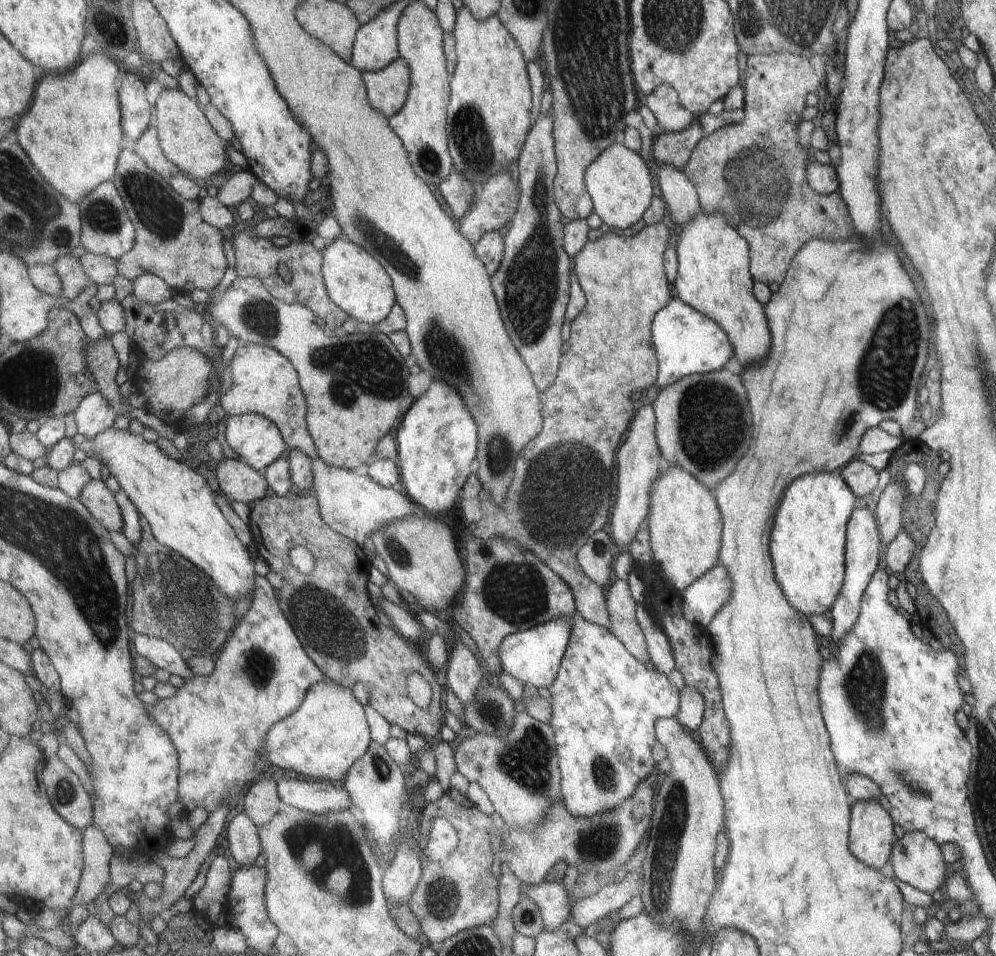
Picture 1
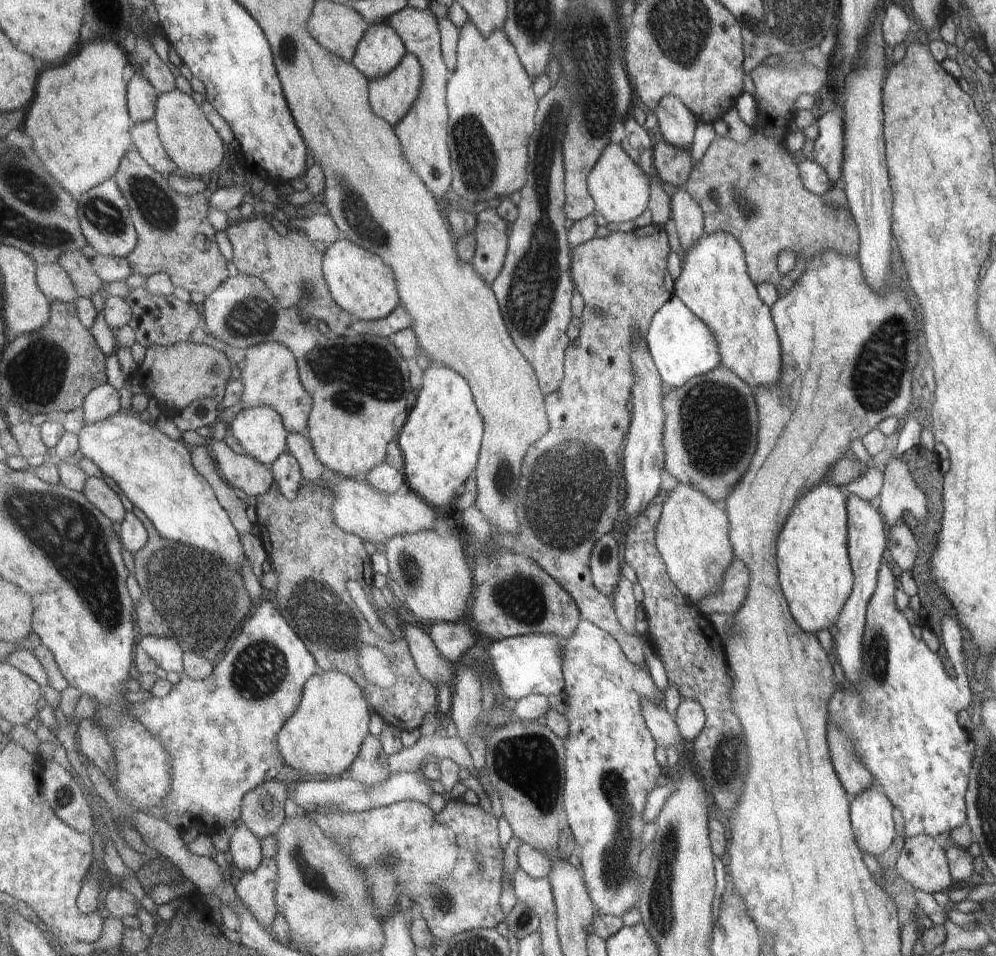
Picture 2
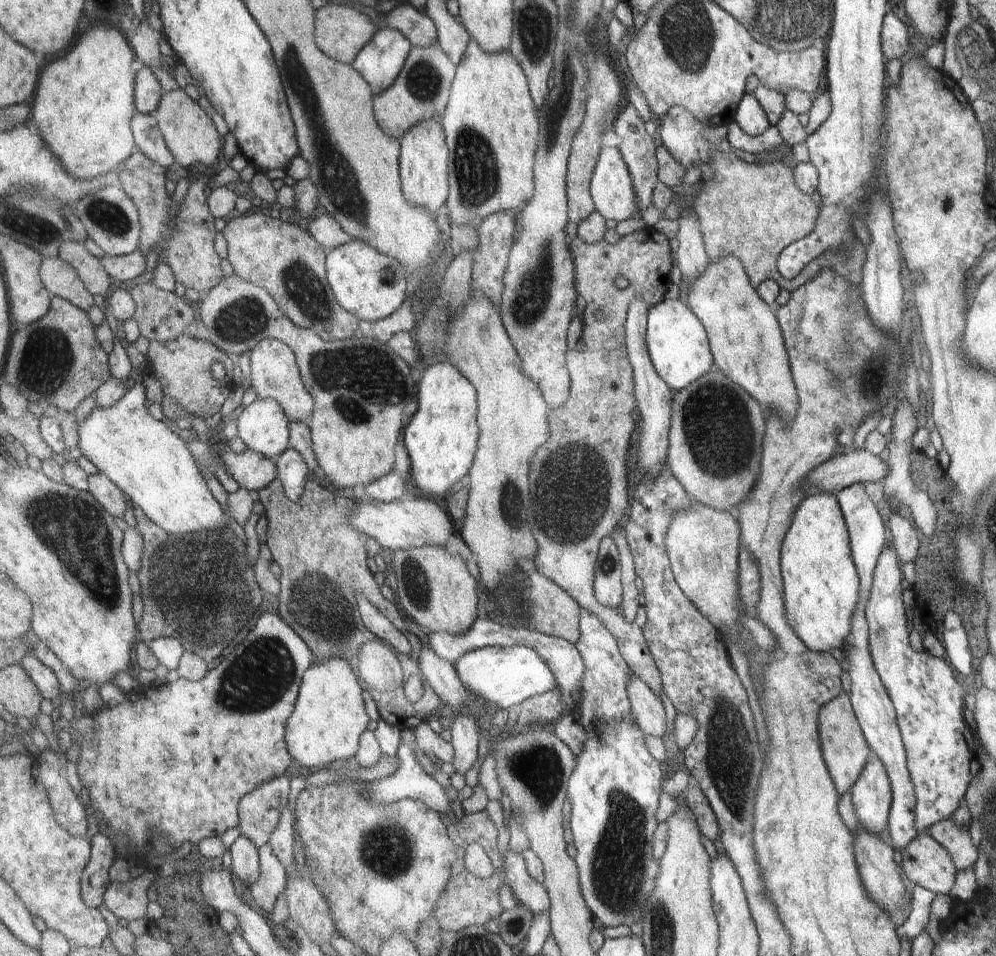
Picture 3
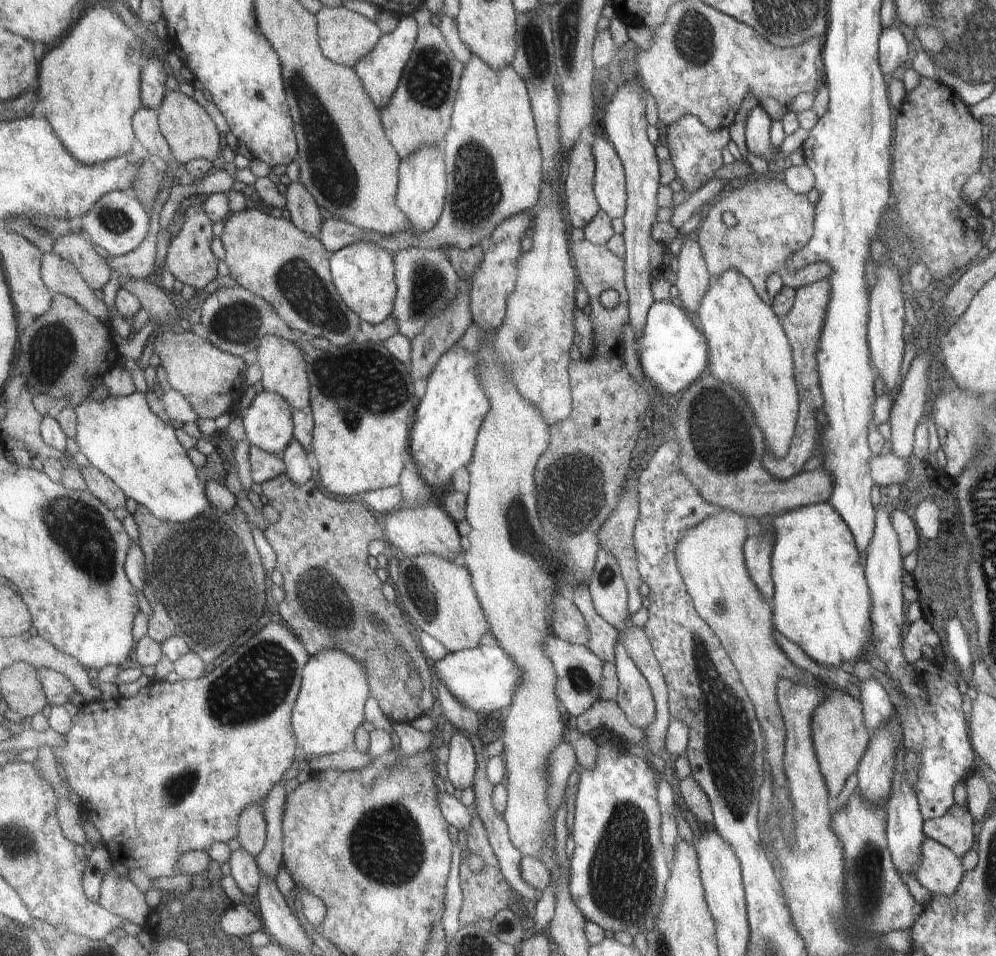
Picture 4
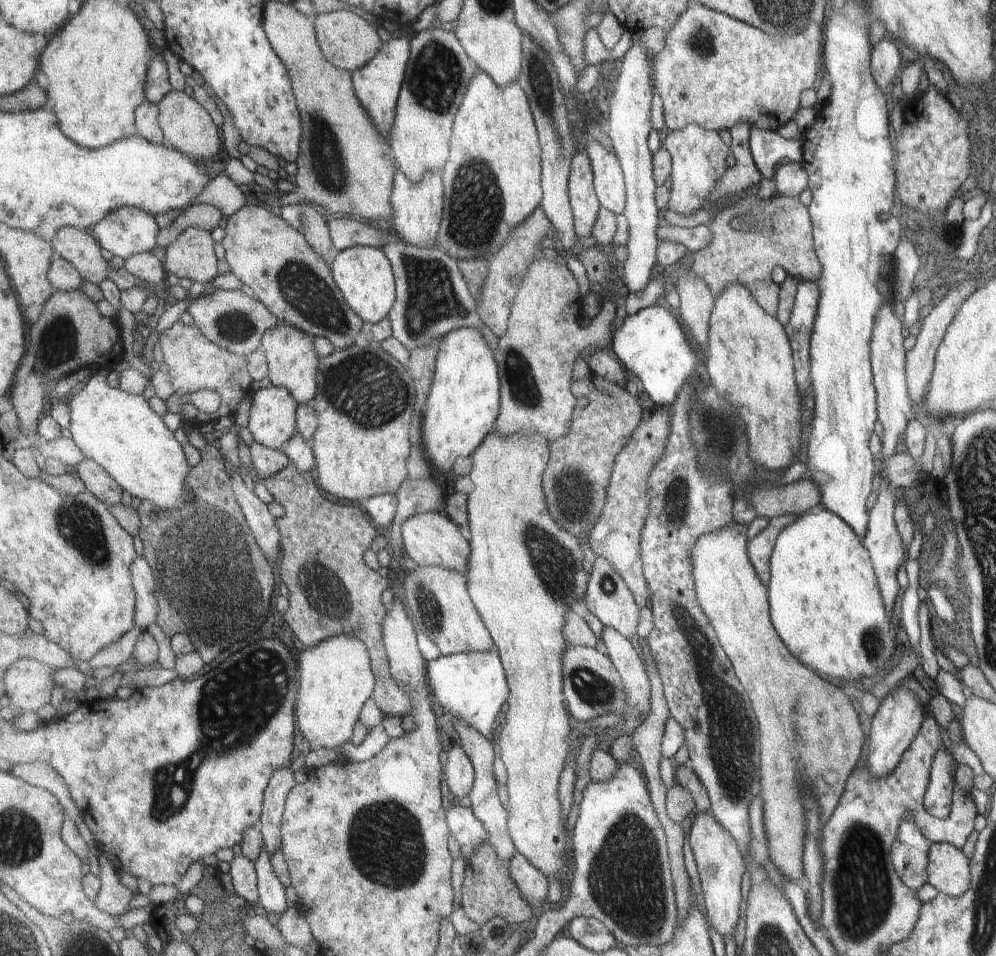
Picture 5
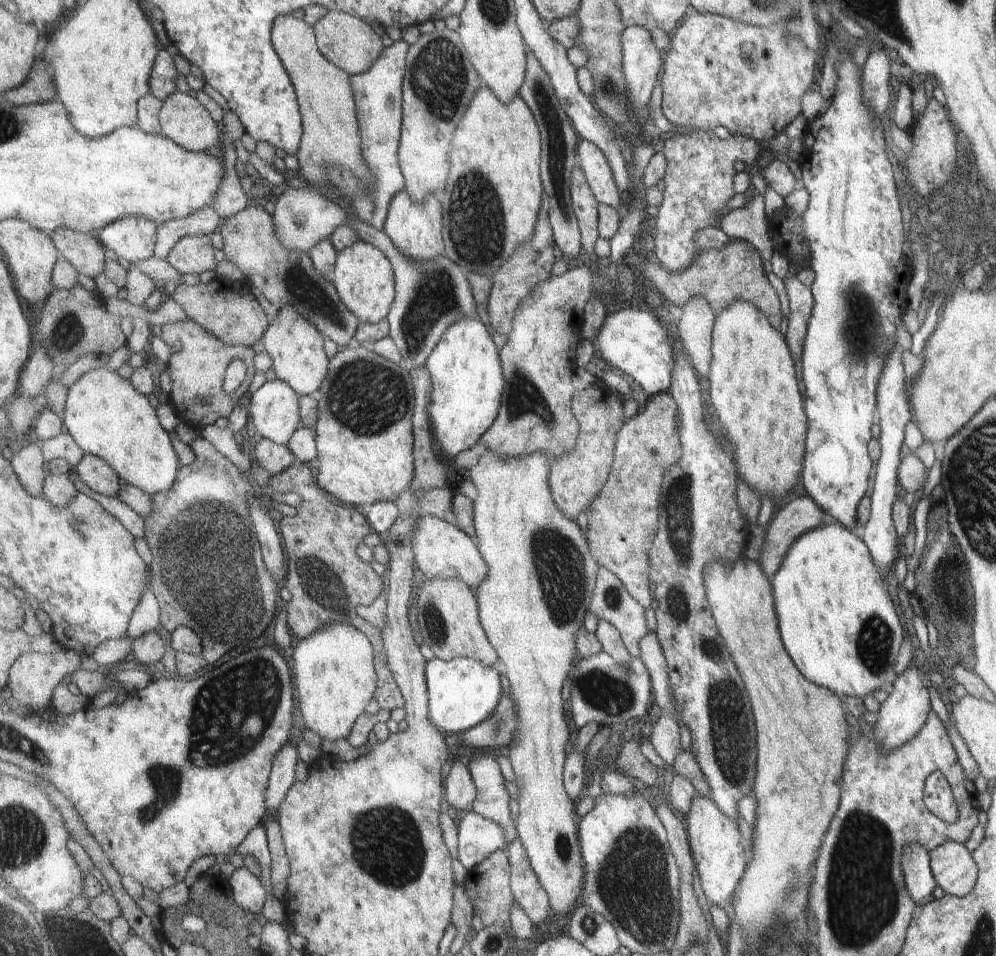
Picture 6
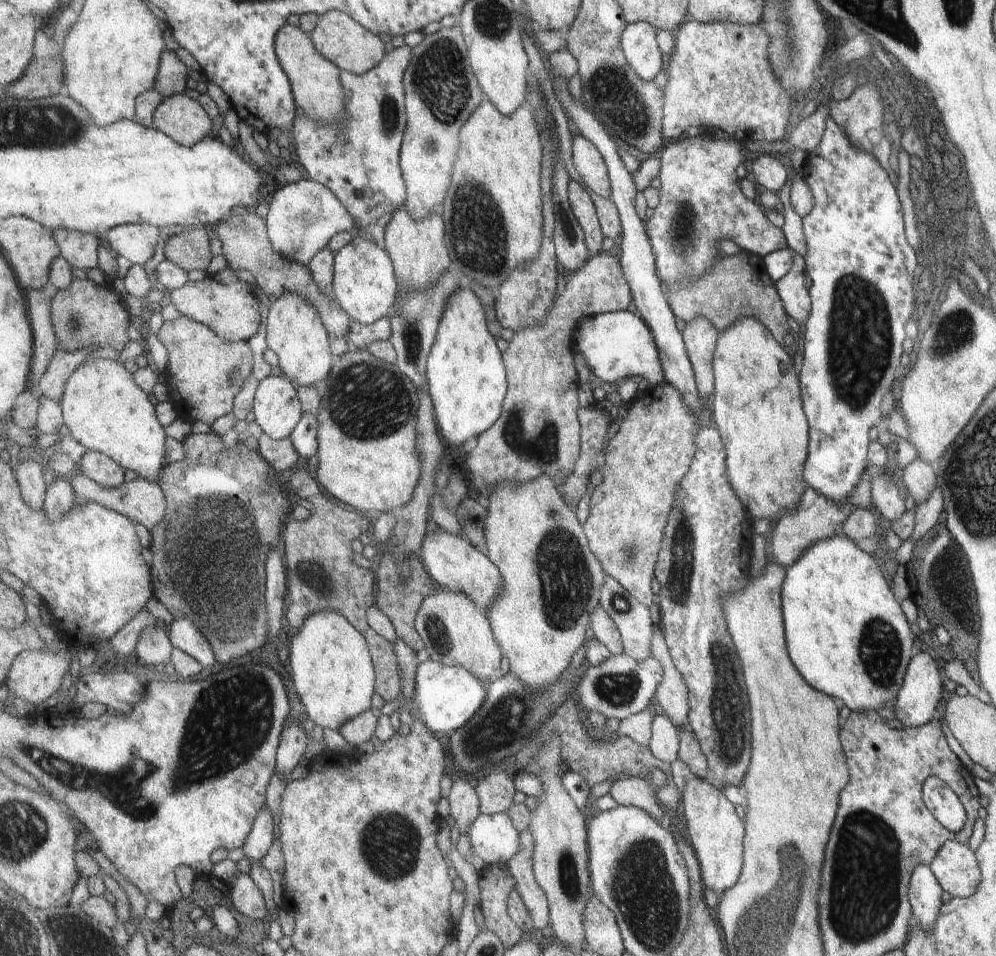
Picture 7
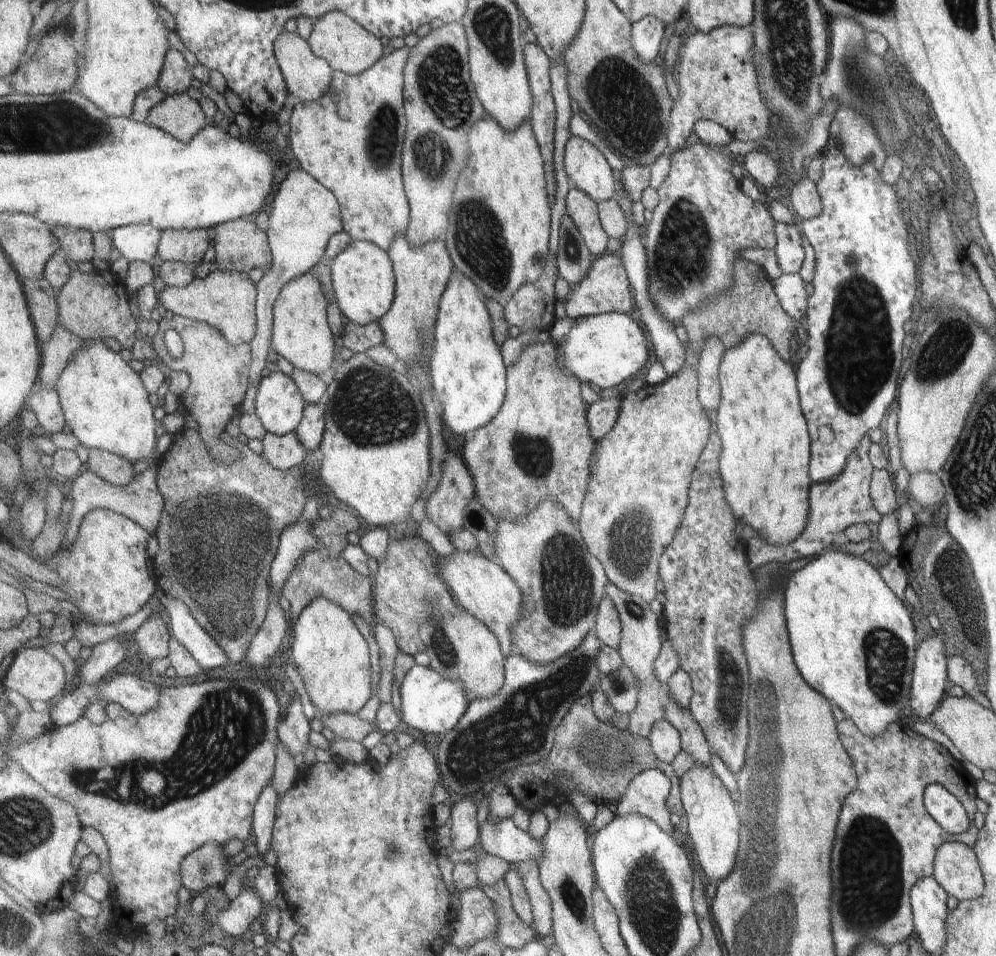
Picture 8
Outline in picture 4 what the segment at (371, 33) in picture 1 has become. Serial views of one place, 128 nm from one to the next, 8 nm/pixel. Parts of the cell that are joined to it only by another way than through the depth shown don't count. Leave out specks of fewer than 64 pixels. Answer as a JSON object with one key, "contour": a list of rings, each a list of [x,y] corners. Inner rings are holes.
{"contour":[[[412,16],[399,18],[399,23],[395,30],[388,35],[383,35],[376,49],[354,66],[356,73],[360,75],[361,80],[364,82],[364,87],[368,90],[369,96],[379,107],[379,110],[388,107],[392,101],[393,95],[400,85],[404,70],[412,57],[413,49],[416,48],[418,33],[419,24]]]}

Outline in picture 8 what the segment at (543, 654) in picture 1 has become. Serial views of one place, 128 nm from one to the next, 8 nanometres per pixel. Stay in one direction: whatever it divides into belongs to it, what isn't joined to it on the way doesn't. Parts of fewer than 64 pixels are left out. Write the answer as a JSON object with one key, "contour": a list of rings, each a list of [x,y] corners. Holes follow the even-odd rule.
{"contour":[[[414,665],[404,676],[399,692],[400,717],[407,725],[426,733],[445,736],[456,728],[471,704],[461,681],[446,679],[430,666]]]}

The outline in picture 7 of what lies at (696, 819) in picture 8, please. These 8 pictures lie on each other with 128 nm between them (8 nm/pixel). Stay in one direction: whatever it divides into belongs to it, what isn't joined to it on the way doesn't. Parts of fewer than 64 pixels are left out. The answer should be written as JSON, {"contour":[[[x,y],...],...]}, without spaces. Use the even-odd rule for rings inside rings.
{"contour":[[[693,775],[689,779],[682,800],[691,845],[701,864],[701,880],[707,890],[719,896],[740,880],[743,862],[743,821],[736,816],[734,806],[728,802],[727,795],[706,781],[703,782],[699,776]]]}

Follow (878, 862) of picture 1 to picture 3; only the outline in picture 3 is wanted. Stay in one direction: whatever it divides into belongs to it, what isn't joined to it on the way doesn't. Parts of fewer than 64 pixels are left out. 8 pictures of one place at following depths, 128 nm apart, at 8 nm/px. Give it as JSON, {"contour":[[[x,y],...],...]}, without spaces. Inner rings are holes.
{"contour":[[[877,757],[865,761],[850,792],[857,824],[878,836],[888,819],[890,784]]]}

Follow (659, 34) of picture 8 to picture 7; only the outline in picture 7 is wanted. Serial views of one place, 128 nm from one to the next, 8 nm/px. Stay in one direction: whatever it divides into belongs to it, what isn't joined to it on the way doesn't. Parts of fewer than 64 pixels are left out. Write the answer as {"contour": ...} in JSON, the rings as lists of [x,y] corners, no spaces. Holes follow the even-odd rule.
{"contour":[[[649,22],[629,23],[622,39],[625,57],[645,82],[655,80],[664,70],[657,32]]]}

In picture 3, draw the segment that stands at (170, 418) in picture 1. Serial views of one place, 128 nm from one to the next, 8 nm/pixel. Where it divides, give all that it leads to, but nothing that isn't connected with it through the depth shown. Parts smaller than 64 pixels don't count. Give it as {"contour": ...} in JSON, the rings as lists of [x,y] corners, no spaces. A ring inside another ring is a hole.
{"contour":[[[189,334],[181,335],[172,341],[152,340],[149,342],[147,355],[151,364],[150,371],[160,382],[163,394],[175,398],[197,417],[203,416],[203,420],[219,412],[225,400],[231,396],[234,387],[230,384],[230,376],[233,374],[234,360],[209,340],[197,339]],[[215,362],[220,362],[226,368],[226,380],[213,377]]]}

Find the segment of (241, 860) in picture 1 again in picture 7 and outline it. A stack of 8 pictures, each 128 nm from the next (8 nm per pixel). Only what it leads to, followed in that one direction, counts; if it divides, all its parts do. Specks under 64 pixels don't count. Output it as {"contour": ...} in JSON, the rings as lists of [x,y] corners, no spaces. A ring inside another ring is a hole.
{"contour":[[[240,873],[231,888],[231,899],[234,907],[250,919],[267,918],[268,910],[264,895],[253,881],[250,874]]]}

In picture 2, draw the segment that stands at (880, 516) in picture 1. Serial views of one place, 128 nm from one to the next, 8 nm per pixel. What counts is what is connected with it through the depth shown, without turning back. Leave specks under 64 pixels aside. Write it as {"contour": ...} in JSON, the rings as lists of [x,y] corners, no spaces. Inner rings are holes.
{"contour":[[[889,457],[882,471],[882,485],[877,495],[878,512],[889,527],[901,521],[901,512],[917,510],[925,504],[924,494],[914,483],[907,465],[898,457]]]}

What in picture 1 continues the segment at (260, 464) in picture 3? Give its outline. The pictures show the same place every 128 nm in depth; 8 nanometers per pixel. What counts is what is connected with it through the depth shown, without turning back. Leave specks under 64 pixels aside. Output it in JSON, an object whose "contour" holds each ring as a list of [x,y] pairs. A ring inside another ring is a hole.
{"contour":[[[228,450],[215,469],[220,490],[231,501],[247,504],[265,498],[271,488],[264,473],[241,458],[236,460]]]}

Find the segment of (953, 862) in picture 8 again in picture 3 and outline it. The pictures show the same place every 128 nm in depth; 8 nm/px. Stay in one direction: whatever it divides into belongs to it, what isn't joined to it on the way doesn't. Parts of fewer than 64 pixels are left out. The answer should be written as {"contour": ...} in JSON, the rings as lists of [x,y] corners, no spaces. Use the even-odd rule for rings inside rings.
{"contour":[[[921,832],[905,846],[900,854],[902,858],[902,872],[913,884],[933,892],[935,896],[948,896],[948,892],[953,886],[954,876],[957,870],[945,848],[938,842],[935,842],[929,835]]]}

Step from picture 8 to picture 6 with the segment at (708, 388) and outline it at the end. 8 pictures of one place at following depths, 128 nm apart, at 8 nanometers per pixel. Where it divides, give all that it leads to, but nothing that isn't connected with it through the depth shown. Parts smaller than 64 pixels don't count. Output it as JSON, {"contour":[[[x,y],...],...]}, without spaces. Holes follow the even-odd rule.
{"contour":[[[693,296],[682,309],[677,331],[699,378],[707,377],[711,369],[711,339],[715,316],[701,296]]]}

